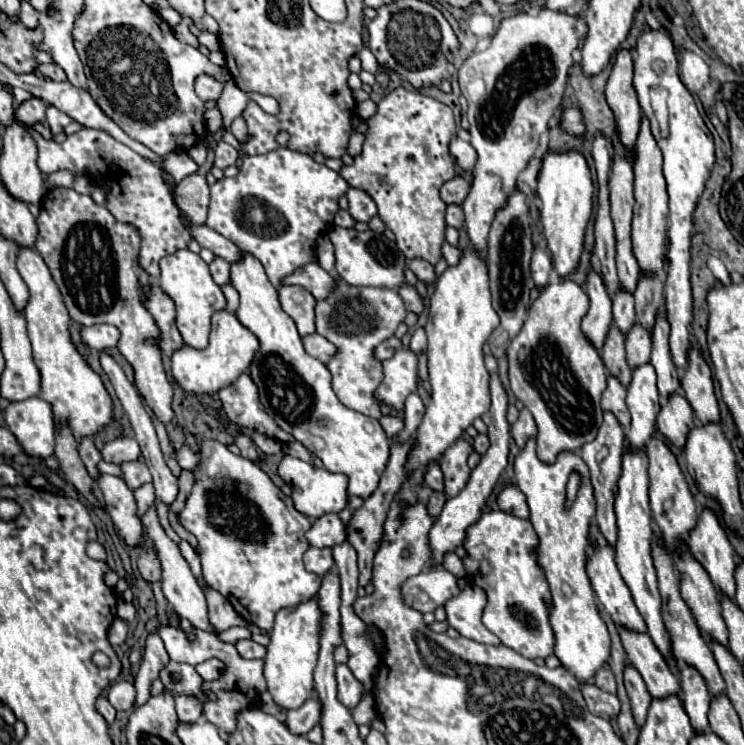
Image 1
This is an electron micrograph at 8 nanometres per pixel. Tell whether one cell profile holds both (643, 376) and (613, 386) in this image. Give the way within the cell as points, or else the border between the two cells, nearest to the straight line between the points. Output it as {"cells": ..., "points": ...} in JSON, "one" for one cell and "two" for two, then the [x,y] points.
{"cells":"two","points":[[626,432],[628,431],[631,425],[630,412],[626,405],[628,387]]}

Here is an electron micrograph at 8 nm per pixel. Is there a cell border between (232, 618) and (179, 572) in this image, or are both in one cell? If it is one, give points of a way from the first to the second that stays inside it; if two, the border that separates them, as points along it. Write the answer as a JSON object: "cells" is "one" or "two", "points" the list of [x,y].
{"cells":"two","points":[[196,577],[198,587],[204,590],[208,604],[208,619],[211,619],[212,627],[215,627],[216,633]]}

